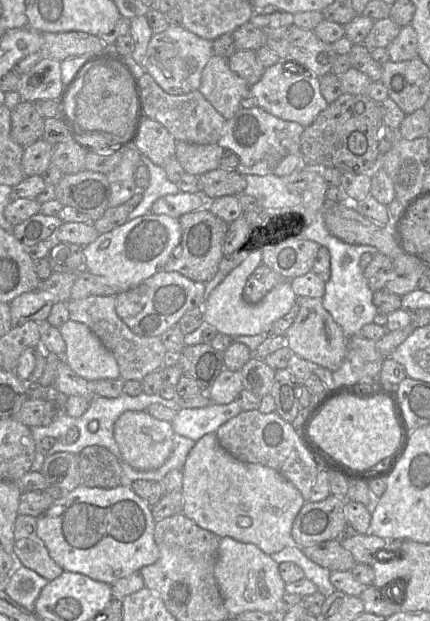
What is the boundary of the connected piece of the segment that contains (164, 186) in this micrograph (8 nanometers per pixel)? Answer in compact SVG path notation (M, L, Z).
M143 155L142 160L149 170L150 183L148 188L145 190L140 203L130 212L129 220L152 214L151 208L157 199L180 192L177 185L167 178L162 166L154 164L149 158Z

